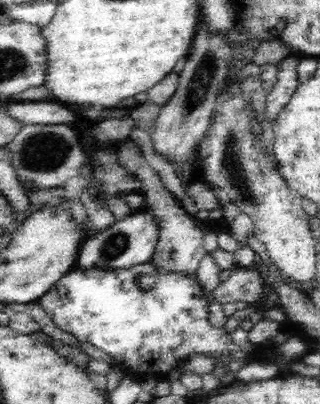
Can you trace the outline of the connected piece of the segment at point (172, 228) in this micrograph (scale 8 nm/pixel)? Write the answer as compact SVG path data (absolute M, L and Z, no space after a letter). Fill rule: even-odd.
M126 142L119 148L119 161L144 183L145 208L153 211L155 221L159 225L159 240L149 261L155 264L157 271L163 273L195 275L201 259L208 253L203 247L203 229L176 196L163 185L159 173L147 163L145 156L134 142Z

